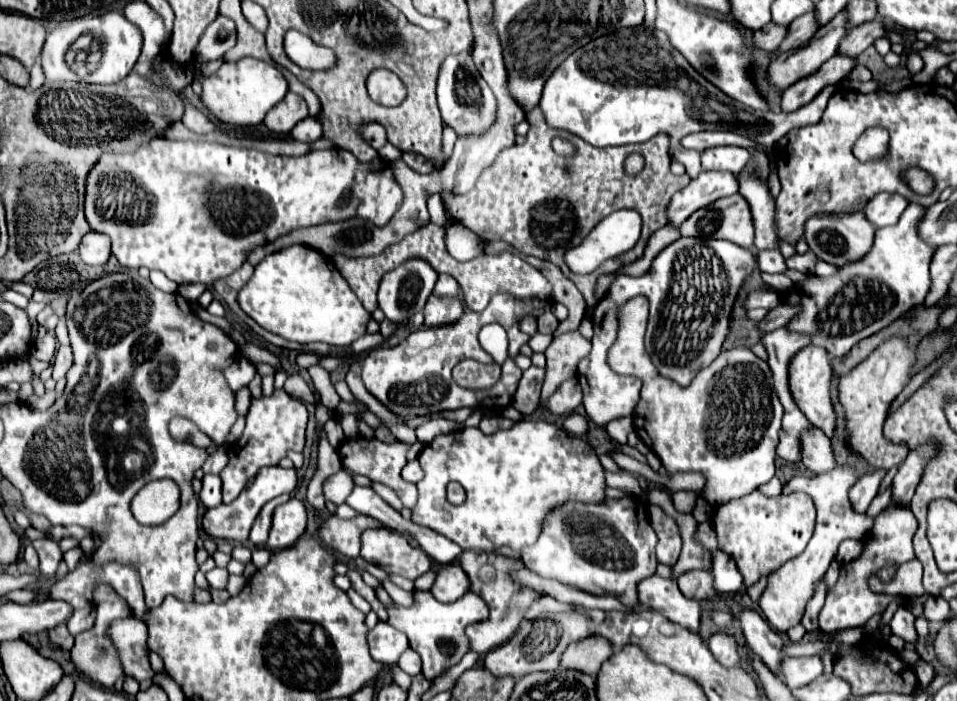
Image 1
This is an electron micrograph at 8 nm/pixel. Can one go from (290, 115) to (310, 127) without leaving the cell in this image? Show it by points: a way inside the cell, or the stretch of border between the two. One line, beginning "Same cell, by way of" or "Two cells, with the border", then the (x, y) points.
Two cells, with the border (289, 136), (291, 130), (293, 130), (293, 128), (301, 120), (307, 118), (308, 115)

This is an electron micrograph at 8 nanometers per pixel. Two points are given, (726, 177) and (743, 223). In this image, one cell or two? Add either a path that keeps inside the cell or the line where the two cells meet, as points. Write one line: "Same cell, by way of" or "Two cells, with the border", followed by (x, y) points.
Two cells, with the border (680, 226), (697, 210), (709, 207), (709, 204), (713, 204), (717, 200), (739, 193)

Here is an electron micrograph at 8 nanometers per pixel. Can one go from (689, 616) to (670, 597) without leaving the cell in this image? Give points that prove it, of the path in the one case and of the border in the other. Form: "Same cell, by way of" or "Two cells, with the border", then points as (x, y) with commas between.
Same cell, by way of (681, 606)

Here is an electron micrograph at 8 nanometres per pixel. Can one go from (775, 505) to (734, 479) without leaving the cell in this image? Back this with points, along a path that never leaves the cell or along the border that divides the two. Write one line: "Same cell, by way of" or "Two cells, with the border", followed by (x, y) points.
Two cells, with the border (714, 508), (716, 508), (718, 505), (729, 502), (729, 500), (742, 498), (743, 496), (751, 494), (751, 492), (760, 489)

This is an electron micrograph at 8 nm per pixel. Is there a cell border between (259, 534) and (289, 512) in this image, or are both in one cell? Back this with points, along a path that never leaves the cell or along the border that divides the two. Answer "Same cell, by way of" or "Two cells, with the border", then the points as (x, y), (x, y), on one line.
Two cells, with the border (266, 545), (266, 541), (268, 540), (269, 532), (271, 529), (274, 511), (279, 506), (285, 504), (285, 502), (288, 502), (293, 497), (293, 495)

